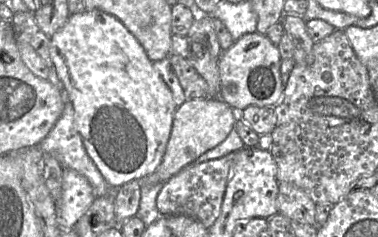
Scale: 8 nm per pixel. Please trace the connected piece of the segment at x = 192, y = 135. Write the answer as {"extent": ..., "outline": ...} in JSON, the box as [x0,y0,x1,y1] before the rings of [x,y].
{"extent":[140,98,237,186],"outline":[[[220,98],[186,100],[174,113],[170,138],[160,166],[151,175],[140,179],[140,186],[167,182],[203,153],[224,141],[230,131],[235,129],[237,119],[237,112]]]}

